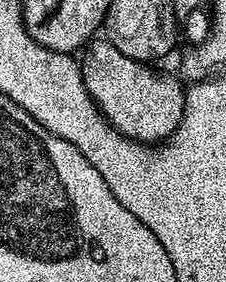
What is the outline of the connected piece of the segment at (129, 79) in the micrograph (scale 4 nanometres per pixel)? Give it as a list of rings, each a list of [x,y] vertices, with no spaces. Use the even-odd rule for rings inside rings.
[[[94,40],[80,59],[81,75],[87,92],[101,114],[121,134],[138,141],[157,142],[175,132],[185,114],[186,91],[169,74],[160,74],[152,65],[129,59],[109,41]]]

